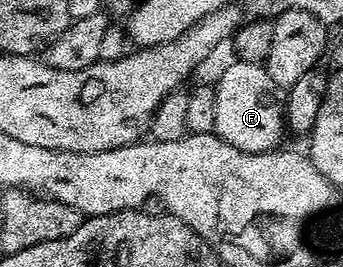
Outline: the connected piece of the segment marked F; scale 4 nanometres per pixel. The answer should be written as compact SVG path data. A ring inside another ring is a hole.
M232 61L232 64L220 75L220 80L214 86L216 96L216 130L230 145L242 149L246 153L262 153L274 151L281 146L286 132L286 95L274 77L270 77L267 66L258 63L241 63Z

